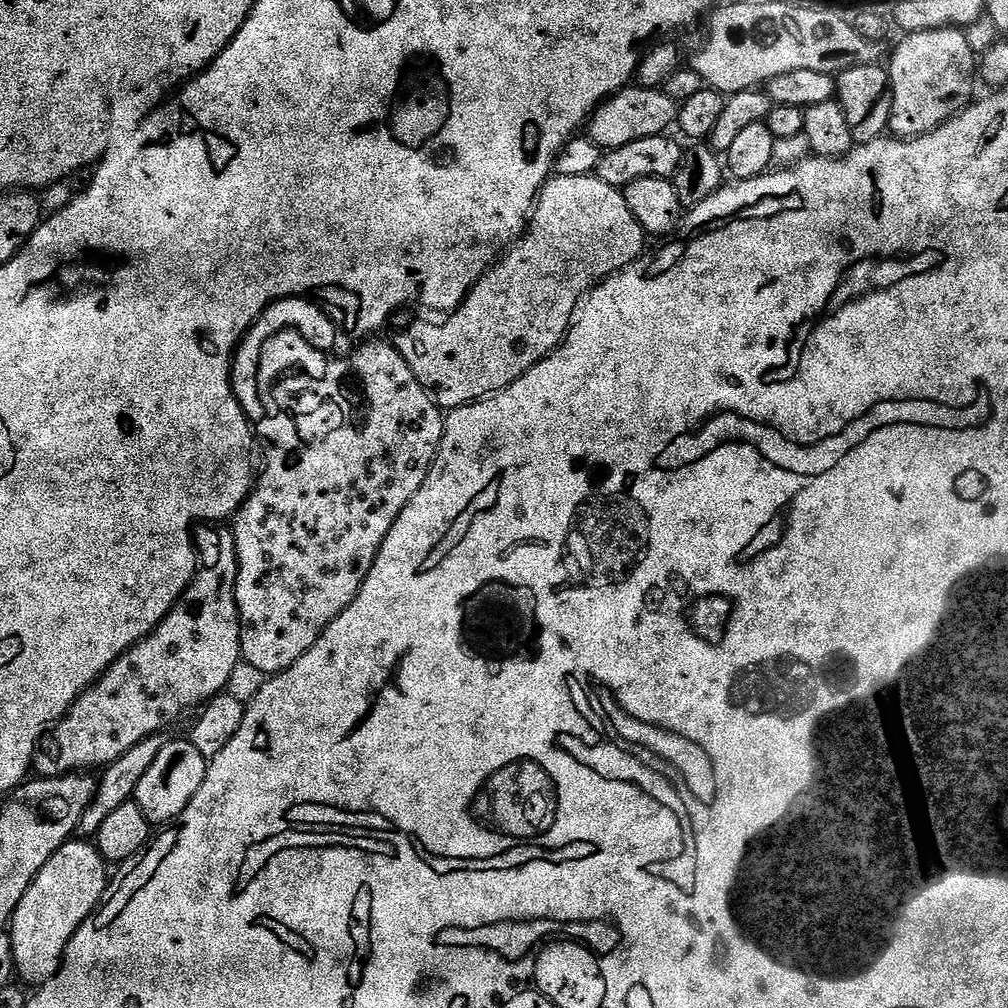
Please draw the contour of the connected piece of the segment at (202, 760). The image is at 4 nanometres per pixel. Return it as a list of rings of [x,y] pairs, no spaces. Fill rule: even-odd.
[[[191,739],[174,741],[169,748],[167,745],[161,751],[154,766],[142,778],[134,797],[134,803],[140,807],[142,814],[146,814],[146,818],[153,825],[168,826],[179,821],[186,806],[190,806],[198,790],[202,790],[209,763],[210,761],[205,756],[198,754]]]

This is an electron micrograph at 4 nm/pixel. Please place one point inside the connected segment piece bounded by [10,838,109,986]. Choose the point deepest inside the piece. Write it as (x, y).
(67, 892)

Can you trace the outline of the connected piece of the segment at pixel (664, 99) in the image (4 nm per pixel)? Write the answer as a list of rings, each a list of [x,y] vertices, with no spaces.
[[[629,86],[596,109],[586,125],[586,136],[600,149],[611,150],[618,146],[626,146],[629,142],[638,142],[638,138],[663,136],[669,131],[668,127],[671,124],[673,127],[677,120],[677,101],[671,100],[667,91]]]

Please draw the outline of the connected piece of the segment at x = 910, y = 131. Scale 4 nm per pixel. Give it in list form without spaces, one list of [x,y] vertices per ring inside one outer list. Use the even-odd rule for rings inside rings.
[[[957,27],[910,32],[903,39],[892,61],[886,64],[892,84],[890,128],[900,138],[925,136],[973,103],[972,91],[978,85],[978,56],[972,52],[966,32]]]

